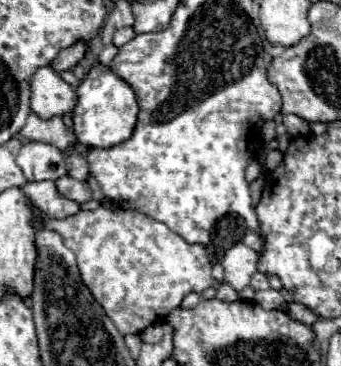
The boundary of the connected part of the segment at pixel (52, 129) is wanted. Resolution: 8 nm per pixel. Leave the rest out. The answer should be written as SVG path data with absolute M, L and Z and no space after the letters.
M29 114L27 124L21 130L21 136L27 138L29 142L45 142L45 144L57 146L63 154L67 152L67 148L77 146L75 132L67 128L61 118L41 120L35 114Z

